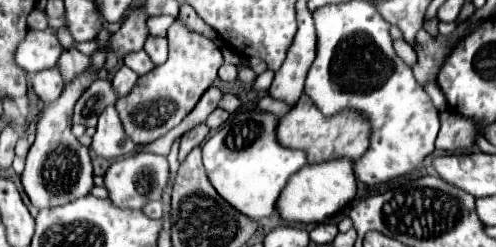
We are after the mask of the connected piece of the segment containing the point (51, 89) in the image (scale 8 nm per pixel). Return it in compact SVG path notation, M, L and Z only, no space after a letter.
M47 68L47 70L37 72L37 74L33 76L33 82L31 82L31 84L33 84L35 94L37 94L45 104L49 104L49 102L53 102L55 98L59 98L61 92L63 92L63 86L65 86L59 68Z

